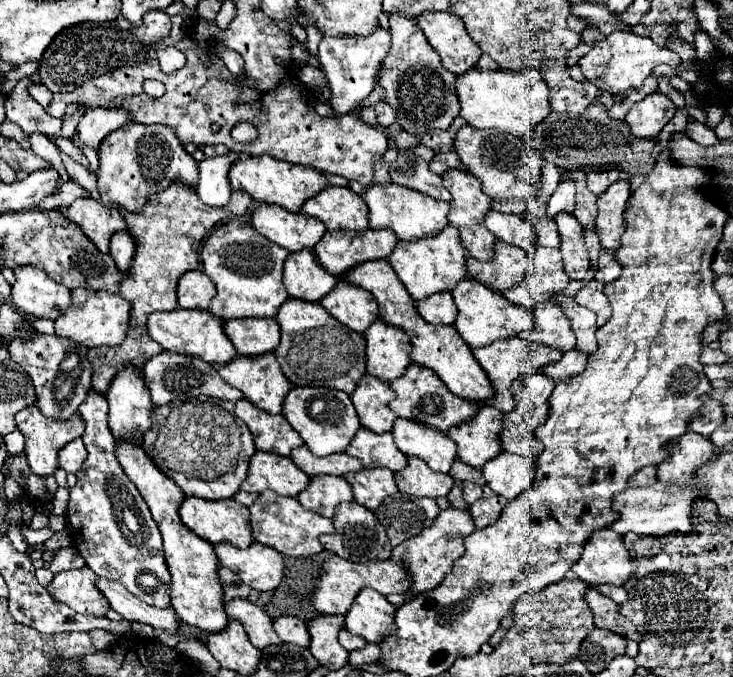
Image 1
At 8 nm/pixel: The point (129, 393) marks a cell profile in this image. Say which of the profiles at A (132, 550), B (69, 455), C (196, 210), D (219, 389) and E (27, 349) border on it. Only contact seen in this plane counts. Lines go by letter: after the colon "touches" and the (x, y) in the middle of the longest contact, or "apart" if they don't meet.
A: touches (108, 419)
B: apart
C: touches (120, 371)
D: touches (147, 388)
E: apart

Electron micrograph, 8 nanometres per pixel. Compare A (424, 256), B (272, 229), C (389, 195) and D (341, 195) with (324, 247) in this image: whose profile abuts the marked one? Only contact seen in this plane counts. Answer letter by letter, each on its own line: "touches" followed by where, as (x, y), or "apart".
A: touches (394, 248)
B: touches (320, 239)
C: touches (386, 228)
D: touches (347, 229)

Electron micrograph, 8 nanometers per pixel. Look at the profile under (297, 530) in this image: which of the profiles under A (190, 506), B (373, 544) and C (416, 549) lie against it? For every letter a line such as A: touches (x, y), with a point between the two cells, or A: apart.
A: touches (250, 524)
B: touches (326, 534)
C: apart

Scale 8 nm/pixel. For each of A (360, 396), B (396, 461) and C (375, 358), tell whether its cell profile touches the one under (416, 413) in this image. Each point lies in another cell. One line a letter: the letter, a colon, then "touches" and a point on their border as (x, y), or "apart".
A: touches (392, 400)
B: apart
C: touches (401, 374)

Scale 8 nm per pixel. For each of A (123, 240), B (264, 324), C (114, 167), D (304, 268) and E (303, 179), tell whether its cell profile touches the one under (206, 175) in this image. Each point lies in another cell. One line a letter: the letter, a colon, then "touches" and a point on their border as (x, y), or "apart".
A: apart
B: apart
C: touches (198, 175)
D: apart
E: touches (228, 171)

